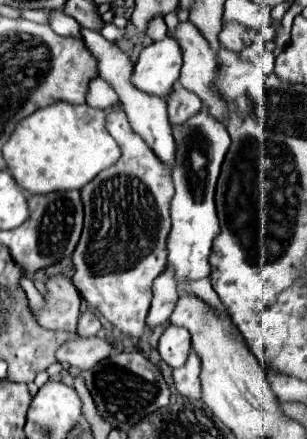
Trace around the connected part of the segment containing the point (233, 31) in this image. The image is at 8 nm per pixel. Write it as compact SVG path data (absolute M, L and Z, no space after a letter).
M224 23L218 39L220 39L224 49L236 51L236 53L240 53L244 47L252 45L252 39L248 37L248 31L242 25L236 25L236 23Z

